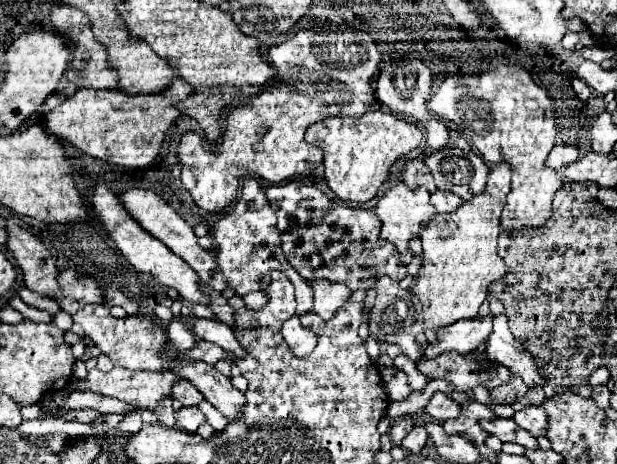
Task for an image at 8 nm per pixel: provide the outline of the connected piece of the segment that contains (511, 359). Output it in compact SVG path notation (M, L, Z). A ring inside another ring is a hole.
M506 316L494 318L494 328L486 340L486 354L494 362L510 368L514 374L522 374L526 378L526 386L542 386L544 378L534 370L534 360L530 354L522 350L522 344L512 336Z

